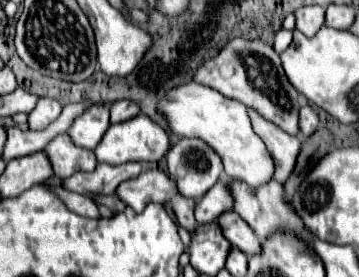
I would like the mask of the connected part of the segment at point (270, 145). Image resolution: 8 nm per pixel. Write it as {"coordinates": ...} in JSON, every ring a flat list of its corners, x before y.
{"coordinates":[[250,110,250,118,252,118,252,126,254,126,256,134,264,140,268,152,274,158,274,164,276,164,274,180,278,180,280,184,286,184,286,180,290,178,290,174,296,166,296,158,298,158,302,142,298,138,286,134,278,126,274,126,272,122,266,122,254,110]]}

